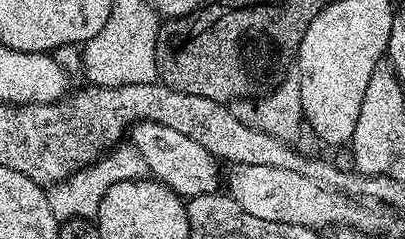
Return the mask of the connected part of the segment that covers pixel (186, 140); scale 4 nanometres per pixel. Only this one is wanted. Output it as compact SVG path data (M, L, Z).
M147 119L133 128L132 139L133 135L133 150L137 151L140 157L144 157L153 178L162 182L164 186L172 188L177 195L183 197L212 195L219 190L219 160L215 159L212 153L208 153L208 149L204 149L200 141L192 141L192 137L184 137L184 133L176 133L176 129Z

